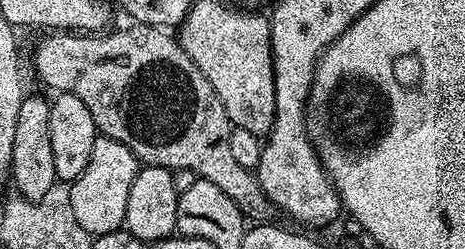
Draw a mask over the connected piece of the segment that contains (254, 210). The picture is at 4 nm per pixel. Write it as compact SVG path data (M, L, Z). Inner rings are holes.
M139 23L129 26L129 29L120 29L117 33L105 32L103 35L53 32L36 49L37 75L56 93L78 95L78 99L86 103L90 115L94 115L97 130L103 136L130 147L137 162L157 165L163 169L185 168L194 171L199 180L214 183L214 187L226 191L226 195L234 199L249 222L267 222L270 206L264 200L260 180L255 172L244 169L234 160L230 152L230 135L234 126L206 75L198 71L190 55L186 55L173 34L172 37L168 34L171 32L167 28Z

